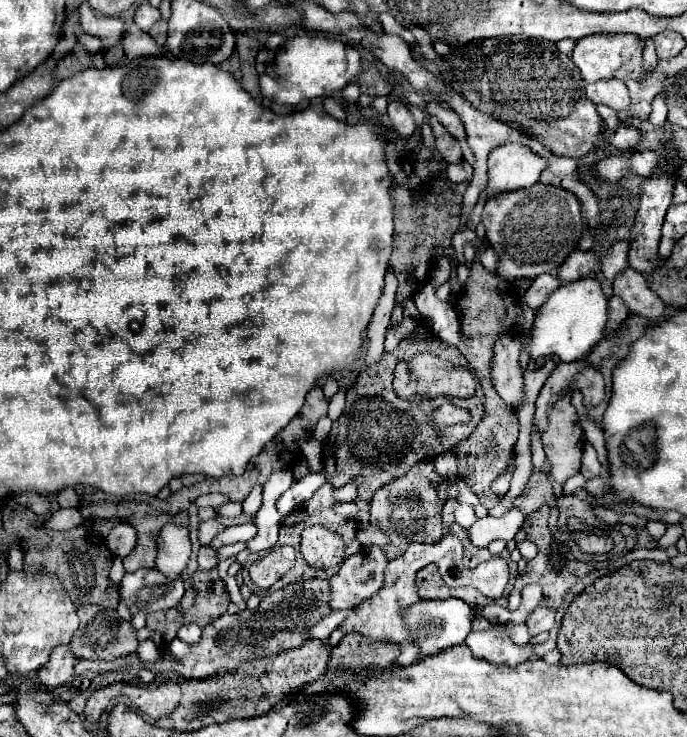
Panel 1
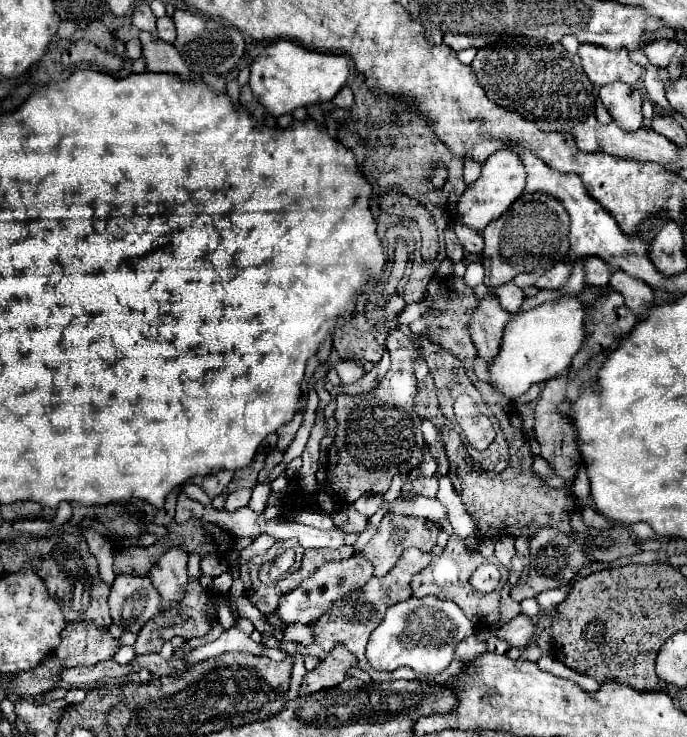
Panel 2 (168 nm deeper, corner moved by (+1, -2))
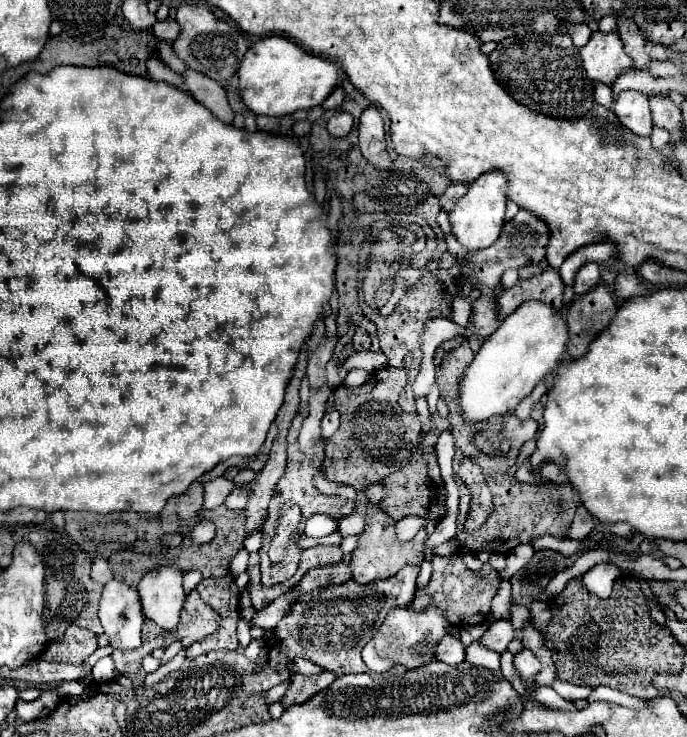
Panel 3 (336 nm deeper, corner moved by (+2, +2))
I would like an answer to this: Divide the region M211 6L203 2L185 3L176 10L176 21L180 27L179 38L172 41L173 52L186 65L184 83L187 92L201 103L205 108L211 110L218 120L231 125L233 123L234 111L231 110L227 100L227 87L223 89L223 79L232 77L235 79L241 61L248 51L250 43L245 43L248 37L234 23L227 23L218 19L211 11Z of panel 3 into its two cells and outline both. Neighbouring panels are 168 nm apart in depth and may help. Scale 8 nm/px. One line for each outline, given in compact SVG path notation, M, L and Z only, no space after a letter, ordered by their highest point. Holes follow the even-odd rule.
M203 2L185 3L176 10L176 21L180 27L179 38L172 41L173 52L181 59L186 68L225 83L223 79L235 79L241 61L248 51L250 43L245 43L248 37L234 23L218 19L211 11L211 6Z
M186 68L182 76L187 86L187 92L201 103L205 108L211 110L218 120L231 125L233 123L234 111L231 110L227 100L227 87L223 89L223 83L210 79L198 71Z

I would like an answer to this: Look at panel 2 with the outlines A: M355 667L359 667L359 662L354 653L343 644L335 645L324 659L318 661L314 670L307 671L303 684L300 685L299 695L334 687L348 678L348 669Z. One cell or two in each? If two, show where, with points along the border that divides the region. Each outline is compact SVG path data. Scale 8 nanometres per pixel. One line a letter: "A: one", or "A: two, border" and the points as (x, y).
A: one

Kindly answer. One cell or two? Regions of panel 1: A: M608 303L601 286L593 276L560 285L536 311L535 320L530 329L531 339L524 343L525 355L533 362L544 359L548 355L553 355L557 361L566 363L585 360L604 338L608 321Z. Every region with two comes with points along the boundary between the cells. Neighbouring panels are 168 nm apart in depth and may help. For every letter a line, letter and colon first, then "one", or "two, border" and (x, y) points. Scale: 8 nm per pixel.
A: one

